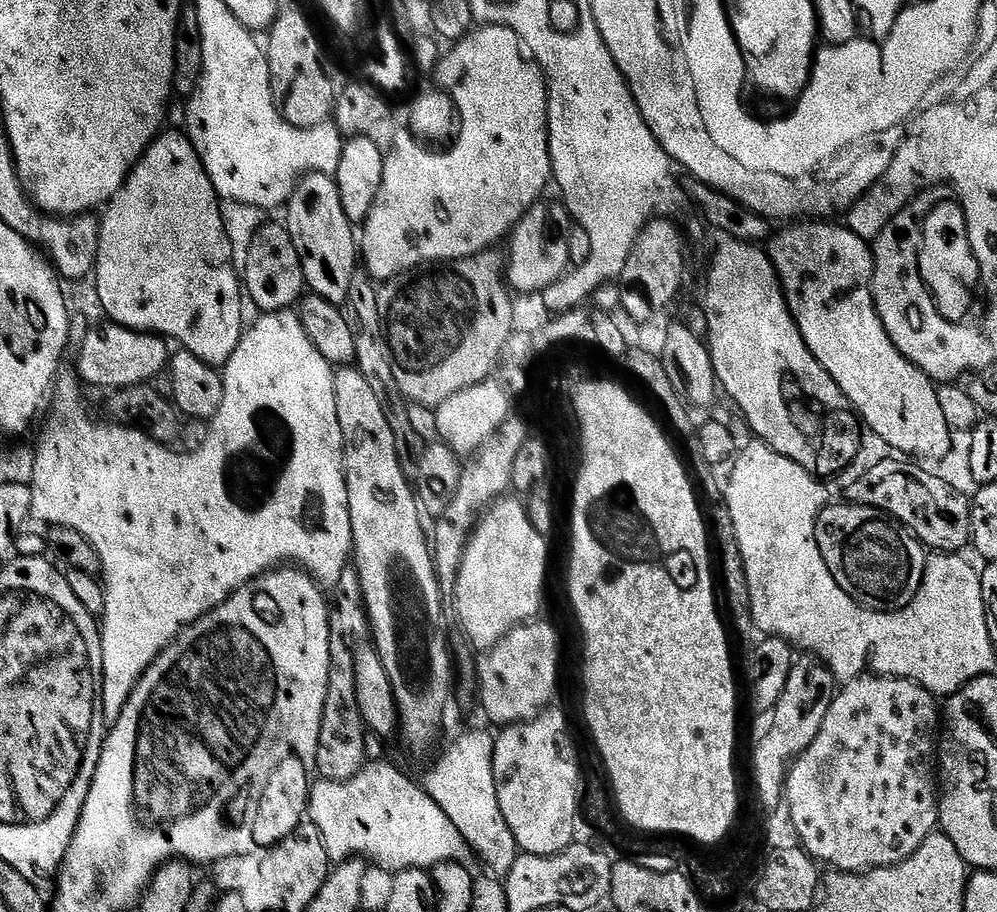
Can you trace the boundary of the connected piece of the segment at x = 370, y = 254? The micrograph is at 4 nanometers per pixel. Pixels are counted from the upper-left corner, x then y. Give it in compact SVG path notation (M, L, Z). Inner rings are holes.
M502 26L477 27L475 30L455 41L452 48L441 55L434 69L436 75L435 83L446 87L452 96L452 101L458 106L459 112L464 120L464 136L460 136L460 148L451 152L448 156L433 155L427 146L421 141L415 140L407 130L400 133L392 140L392 145L387 145L384 157L384 169L382 170L382 186L378 190L378 198L370 210L368 219L362 225L364 240L362 236L362 264L369 276L376 282L387 282L403 272L410 272L414 268L431 265L433 262L451 262L453 260L464 260L467 256L476 256L479 252L491 249L495 240L500 240L509 235L512 229L520 223L520 219L528 213L541 199L544 187L553 179L552 159L548 149L548 86L544 79L540 65L533 62L526 55L526 49L518 34L514 30Z

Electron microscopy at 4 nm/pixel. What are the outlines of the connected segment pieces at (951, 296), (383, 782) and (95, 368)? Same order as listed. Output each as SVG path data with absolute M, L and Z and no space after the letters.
M956 201L936 204L921 224L920 278L931 293L936 310L947 321L963 323L972 304L972 288L979 285L980 267L970 246L968 220Z
M373 736L366 738L366 754L364 755L364 769L354 778L334 782L333 780L317 779L311 785L308 793L308 811L310 822L318 826L318 834L322 834L322 842L326 846L326 854L333 865L339 866L346 860L354 860L357 857L365 861L377 864L385 868L388 874L404 872L408 868L423 868L430 870L442 862L458 862L468 864L473 859L472 848L458 834L458 826L446 818L446 810L430 798L430 794L424 791L419 783L416 784L400 768L395 768L388 760L380 760L384 756L385 737Z
M103 323L97 328L89 327L78 344L80 357L76 360L76 368L80 371L79 379L85 385L88 383L96 388L119 390L135 384L149 383L156 374L167 369L170 348L167 348L169 345L161 337L150 332L136 332L132 328L122 327L121 324Z

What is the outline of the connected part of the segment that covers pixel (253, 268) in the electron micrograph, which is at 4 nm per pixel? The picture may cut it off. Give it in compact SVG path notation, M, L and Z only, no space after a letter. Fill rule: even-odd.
M265 223L254 238L242 271L242 284L247 299L255 302L264 314L291 309L305 295L306 285L299 254L283 223Z

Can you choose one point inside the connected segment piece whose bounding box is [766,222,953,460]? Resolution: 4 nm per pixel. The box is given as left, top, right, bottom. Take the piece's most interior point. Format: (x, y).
(825, 270)

